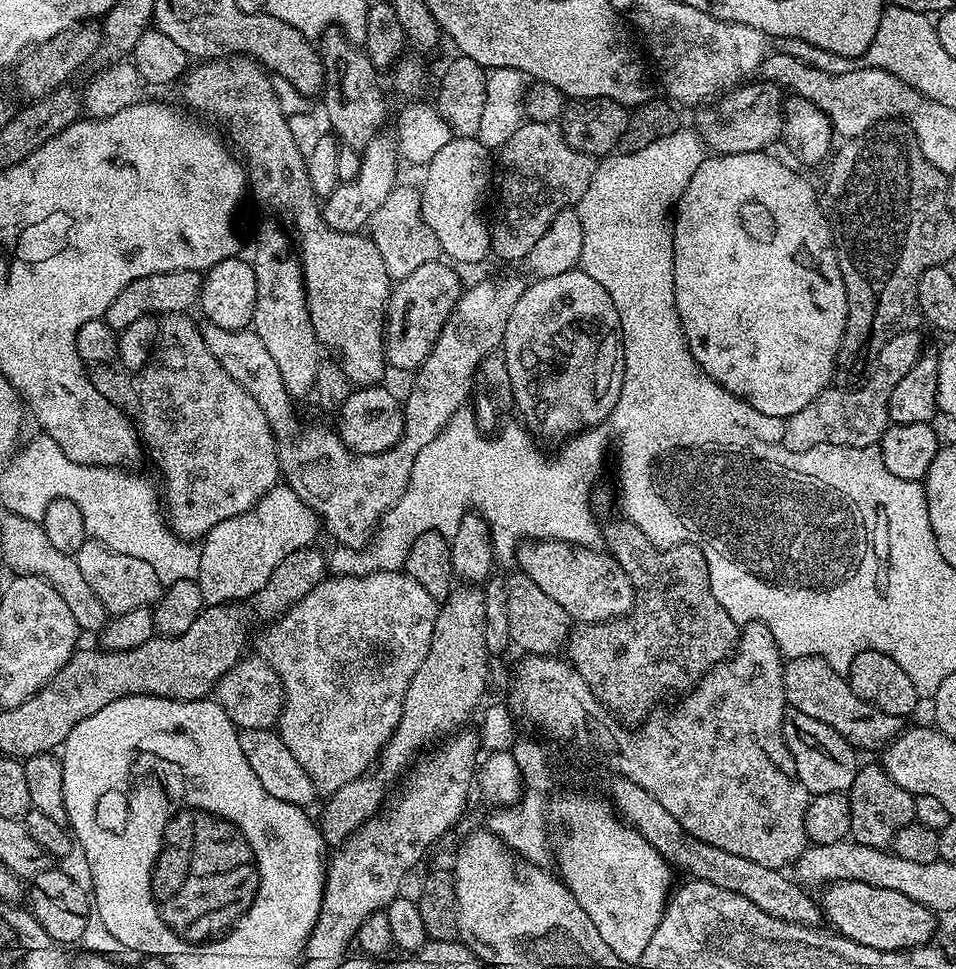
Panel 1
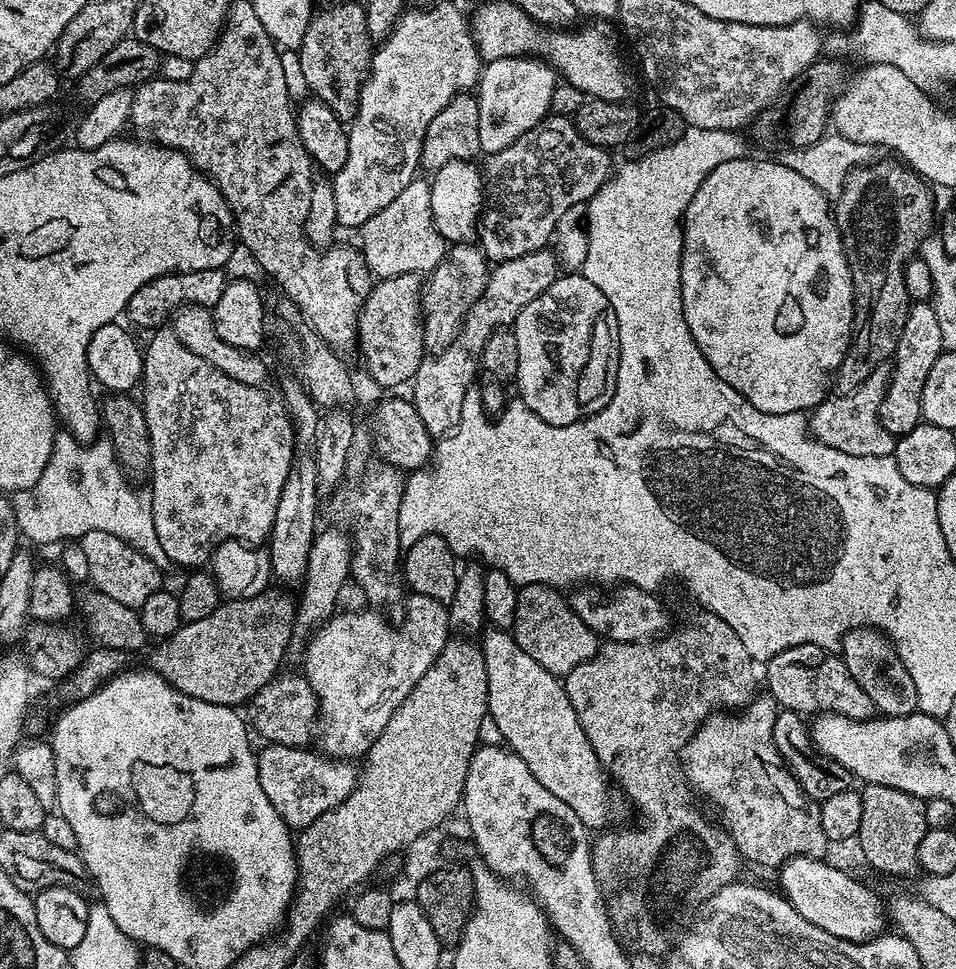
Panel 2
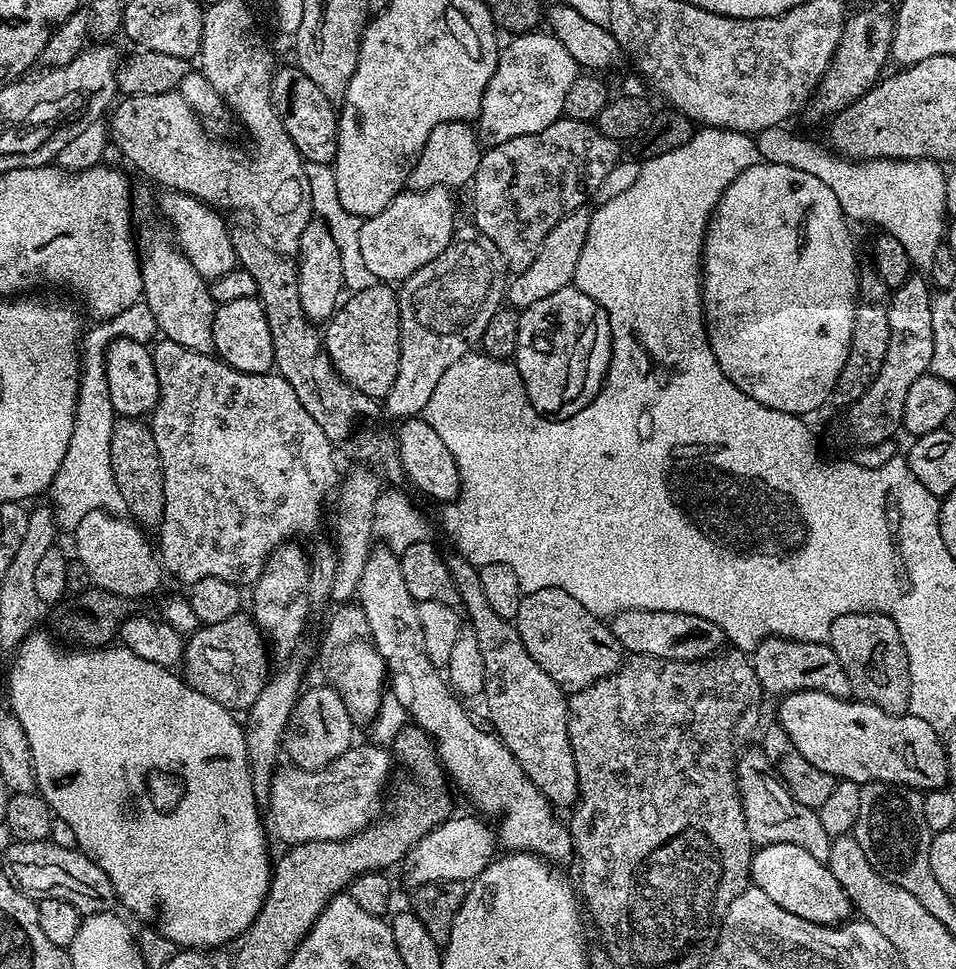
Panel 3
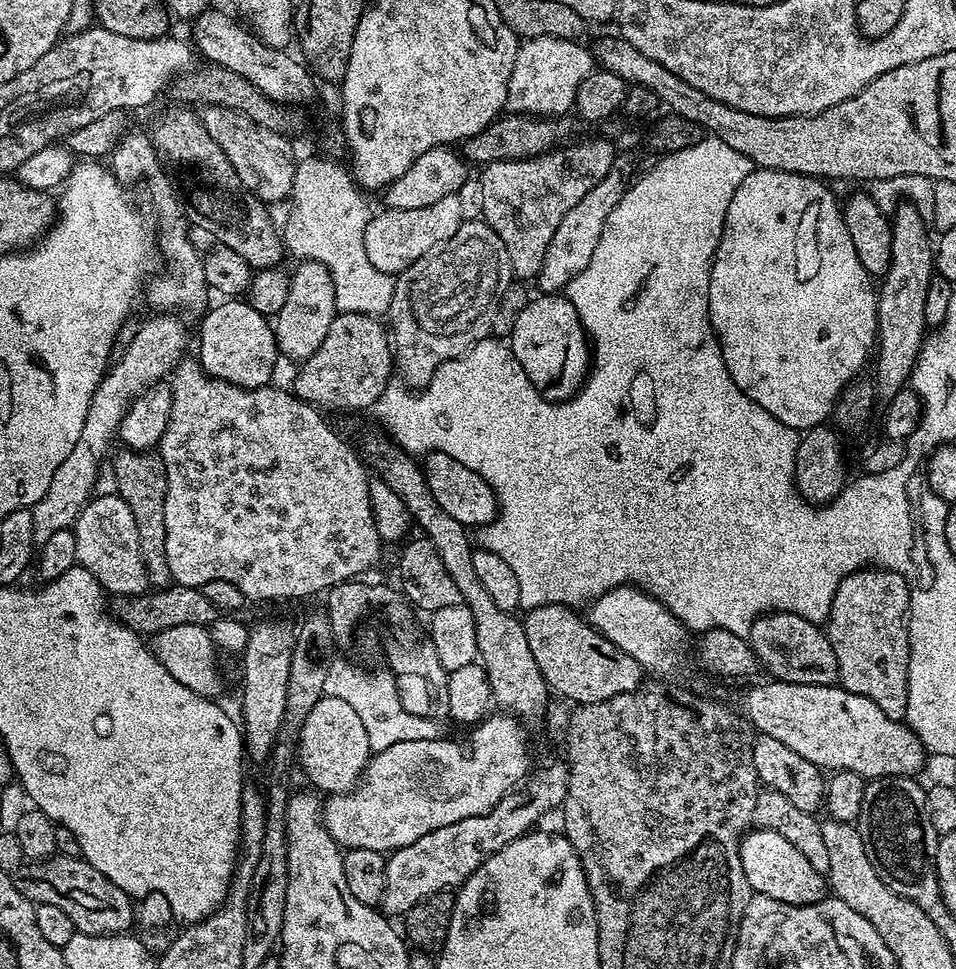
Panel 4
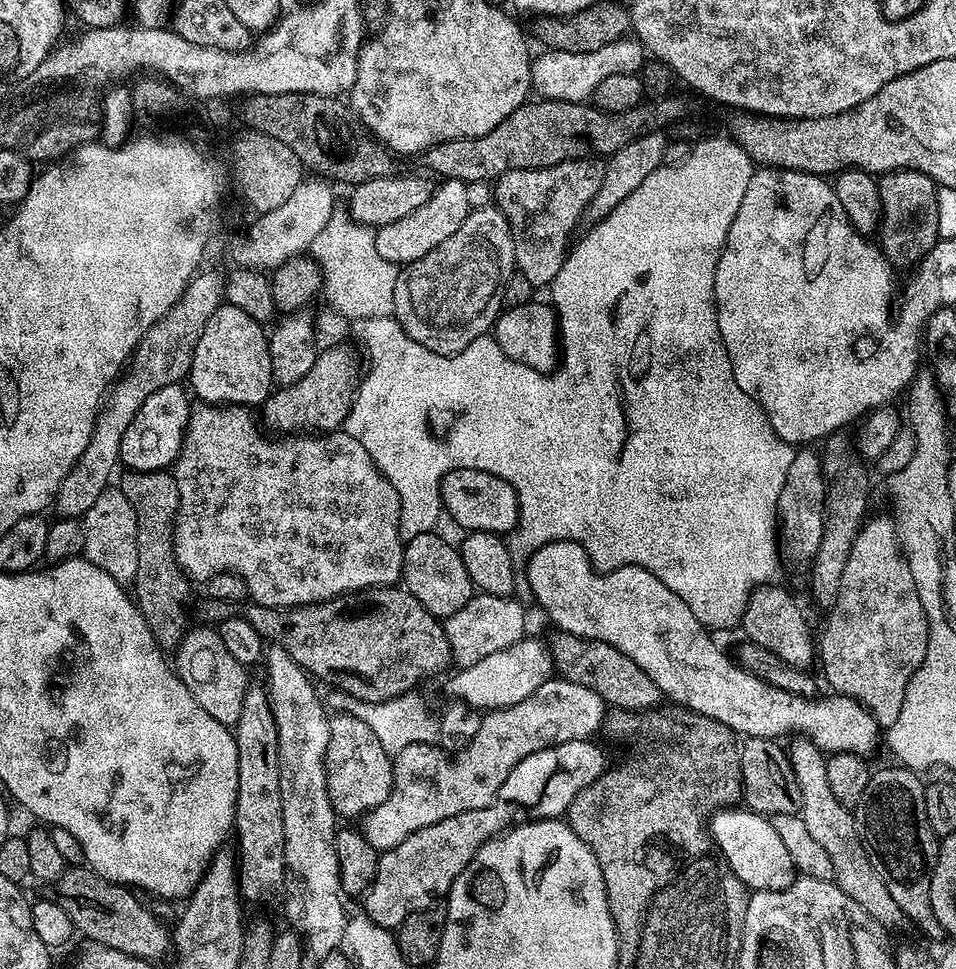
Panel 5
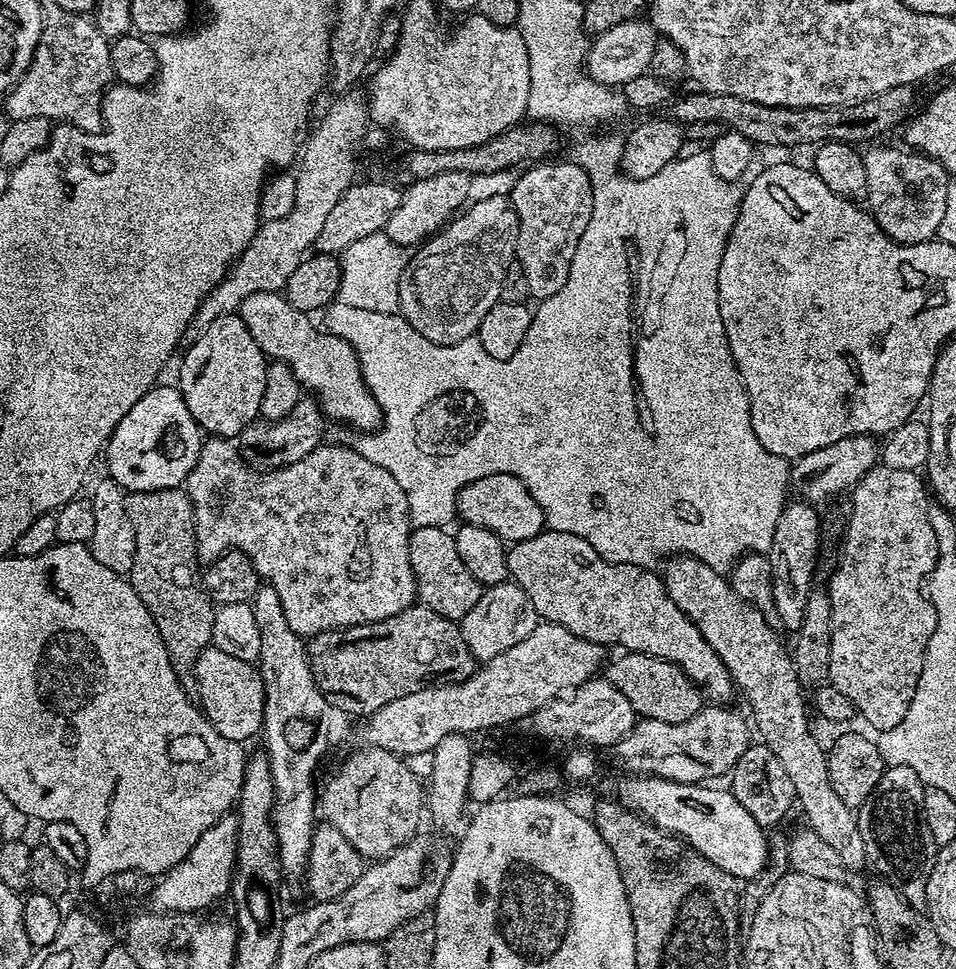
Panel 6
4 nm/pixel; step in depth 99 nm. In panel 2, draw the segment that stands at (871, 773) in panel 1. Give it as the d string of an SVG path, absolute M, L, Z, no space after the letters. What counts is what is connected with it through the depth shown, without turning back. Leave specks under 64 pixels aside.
M864 784L862 798L862 826L858 837L860 852L872 868L890 876L908 876L918 868L918 846L929 827L924 801L906 794L894 786Z

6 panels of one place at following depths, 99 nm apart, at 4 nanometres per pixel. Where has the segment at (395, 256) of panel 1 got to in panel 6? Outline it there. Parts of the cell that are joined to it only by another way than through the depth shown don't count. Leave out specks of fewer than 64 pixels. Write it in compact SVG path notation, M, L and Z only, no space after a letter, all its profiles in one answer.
M461 172L437 174L435 178L426 178L417 184L409 184L400 197L398 210L390 214L390 222L386 222L383 232L394 243L401 244L406 249L420 246L431 240L469 203L469 194L470 177Z

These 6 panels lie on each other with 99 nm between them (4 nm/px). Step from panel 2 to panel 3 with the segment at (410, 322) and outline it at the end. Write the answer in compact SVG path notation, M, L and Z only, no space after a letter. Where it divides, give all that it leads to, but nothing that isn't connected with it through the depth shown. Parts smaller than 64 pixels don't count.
M375 282L368 289L353 291L348 297L332 313L326 324L328 329L323 329L324 348L343 380L362 390L362 394L383 398L390 386L394 386L398 374L400 302L397 289Z

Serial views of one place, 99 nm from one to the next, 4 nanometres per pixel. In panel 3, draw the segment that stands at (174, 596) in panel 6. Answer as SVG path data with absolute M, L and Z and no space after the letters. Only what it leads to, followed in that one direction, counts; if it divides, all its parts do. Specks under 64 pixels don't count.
M122 416L112 421L110 434L110 466L112 482L120 496L123 511L141 529L159 529L164 521L164 479L158 446L151 427L143 419Z

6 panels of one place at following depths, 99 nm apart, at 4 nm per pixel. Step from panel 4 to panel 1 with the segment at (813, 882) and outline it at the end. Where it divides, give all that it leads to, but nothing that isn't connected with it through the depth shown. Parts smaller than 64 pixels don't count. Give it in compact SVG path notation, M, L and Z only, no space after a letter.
M840 880L836 884L829 884L823 889L824 900L822 899L822 916L825 921L829 920L831 927L835 929L839 935L844 936L847 940L858 942L862 946L870 946L874 950L882 950L883 952L902 952L910 948L918 948L929 943L928 940L936 932L937 913L930 911L926 906L919 904L914 898L908 898L906 894L898 894L898 890L882 890L882 886L870 886L866 882L854 882L853 880Z

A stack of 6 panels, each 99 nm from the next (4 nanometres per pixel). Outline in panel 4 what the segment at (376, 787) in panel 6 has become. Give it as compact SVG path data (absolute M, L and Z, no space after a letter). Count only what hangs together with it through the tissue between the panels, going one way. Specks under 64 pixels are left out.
M324 695L304 719L298 737L298 764L304 767L304 776L313 784L309 784L313 789L335 794L355 788L372 755L366 729L357 711L342 698Z

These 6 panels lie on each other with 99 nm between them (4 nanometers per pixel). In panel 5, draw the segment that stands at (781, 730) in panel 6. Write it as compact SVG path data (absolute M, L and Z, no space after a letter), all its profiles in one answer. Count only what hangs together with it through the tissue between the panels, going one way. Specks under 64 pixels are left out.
M800 734L795 738L788 740L790 742L786 744L786 751L790 766L794 770L794 778L798 782L798 790L802 794L798 814L806 822L811 836L818 842L822 842L826 854L830 854L830 863L834 866L832 880L845 894L854 898L854 902L858 902L862 910L866 910L873 925L881 929L903 925L904 912L898 906L898 902L890 898L890 890L886 890L886 882L878 878L878 870L870 866L870 858L862 846L862 838L856 829L853 809L842 806L842 802L838 802L838 798L834 798L833 792L830 791L830 782L826 775L828 756L807 737Z

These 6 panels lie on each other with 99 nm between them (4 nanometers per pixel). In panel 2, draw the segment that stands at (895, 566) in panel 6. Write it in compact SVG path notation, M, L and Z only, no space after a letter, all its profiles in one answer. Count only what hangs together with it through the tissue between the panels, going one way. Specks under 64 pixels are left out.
M852 628L840 641L838 652L844 657L850 678L866 690L866 695L870 702L874 702L876 712L881 717L909 716L917 711L914 678L910 678L910 670L906 670L896 647L883 632L874 628Z

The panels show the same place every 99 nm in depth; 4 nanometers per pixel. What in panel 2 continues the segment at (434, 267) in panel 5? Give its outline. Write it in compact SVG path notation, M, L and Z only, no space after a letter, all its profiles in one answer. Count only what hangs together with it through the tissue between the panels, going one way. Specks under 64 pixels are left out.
M472 242L457 244L447 249L444 261L427 273L422 284L420 306L424 317L424 346L433 353L441 352L460 333L468 311L482 298L486 290L490 261Z

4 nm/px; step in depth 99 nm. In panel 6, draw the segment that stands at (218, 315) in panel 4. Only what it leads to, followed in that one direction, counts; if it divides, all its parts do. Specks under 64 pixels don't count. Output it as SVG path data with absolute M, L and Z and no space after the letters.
M239 314L214 318L191 343L180 364L178 381L190 414L201 429L213 437L239 437L244 427L260 416L269 361Z

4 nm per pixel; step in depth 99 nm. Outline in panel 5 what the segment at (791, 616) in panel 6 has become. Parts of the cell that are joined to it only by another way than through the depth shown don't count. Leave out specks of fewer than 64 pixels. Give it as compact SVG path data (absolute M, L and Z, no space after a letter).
M801 447L790 462L790 470L786 470L786 482L782 486L782 494L778 494L776 514L779 555L787 563L789 560L792 564L807 565L816 555L824 529L824 474L822 460L815 447Z

